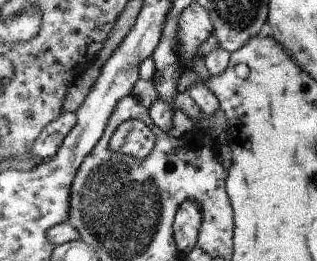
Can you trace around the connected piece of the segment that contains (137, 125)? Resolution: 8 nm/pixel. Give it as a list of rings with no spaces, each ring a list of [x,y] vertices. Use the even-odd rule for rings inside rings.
[[[128,120],[118,128],[110,149],[131,155],[137,162],[143,162],[153,152],[156,142],[155,131],[143,121]]]

